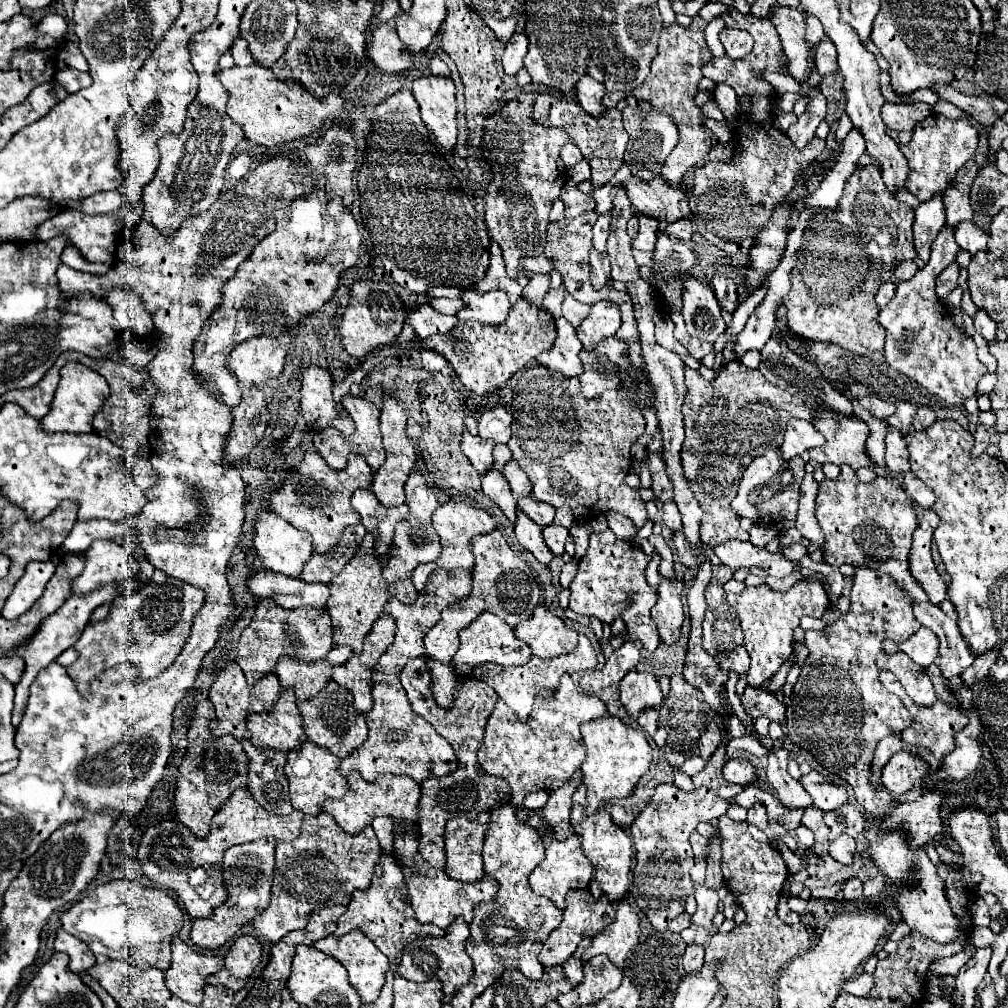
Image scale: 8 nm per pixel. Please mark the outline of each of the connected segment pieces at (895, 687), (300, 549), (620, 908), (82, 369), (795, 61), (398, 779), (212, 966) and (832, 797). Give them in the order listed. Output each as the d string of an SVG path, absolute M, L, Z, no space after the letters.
M883 671L883 673L881 673L881 683L883 683L883 687L885 687L887 691L895 693L899 699L905 699L905 697L907 697L905 689L899 685L899 681L897 681L897 677L895 677L893 673L889 673L889 671Z
M265 509L255 519L255 537L253 537L253 549L257 557L261 559L263 567L269 571L281 571L285 575L299 575L303 571L303 565L313 555L311 535L307 531L295 529L289 521L279 517L277 513Z
M621 899L621 903L617 903L615 909L617 909L615 921L605 931L601 931L599 935L593 937L591 947L587 947L585 953L583 953L583 961L591 959L593 955L605 953L605 955L611 957L611 961L619 969L625 967L627 957L631 955L633 947L639 941L641 921L639 921L637 913L631 909L631 905L629 905L627 899Z
M65 363L61 369L61 381L53 397L53 407L49 415L39 419L41 429L55 433L55 431L75 431L75 433L91 433L93 431L93 415L101 411L105 399L109 397L109 385L105 383L103 375L97 375L93 369L81 363Z
M771 5L767 19L773 23L777 29L783 51L789 59L789 73L793 79L799 83L809 79L809 67L813 65L809 59L809 45L803 41L805 39L805 15L799 13L797 9L783 7L783 5Z
M349 771L347 783L349 783L349 791L345 793L345 797L327 799L327 803L323 805L323 811L331 813L343 831L353 835L361 831L361 827L371 823L371 819L377 815L389 815L389 817L393 815L393 817L405 817L405 819L417 821L417 803L419 803L421 791L419 791L419 785L413 783L413 779L403 775L381 775L377 783L369 783L361 779L357 771Z
M183 939L173 941L173 961L165 971L167 989L187 1003L199 1005L203 999L205 977L217 973L223 967L223 959L215 955L203 955Z
M811 771L799 779L799 783L805 787L805 791L813 797L813 805L821 811L833 811L847 803L847 791L843 785L835 785L827 781L817 771Z

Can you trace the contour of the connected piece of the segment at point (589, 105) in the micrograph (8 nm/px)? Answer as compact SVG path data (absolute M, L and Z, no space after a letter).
M589 73L581 75L575 87L575 95L579 105L589 113L589 115L601 115L603 113L603 95L605 95L605 85L593 79Z

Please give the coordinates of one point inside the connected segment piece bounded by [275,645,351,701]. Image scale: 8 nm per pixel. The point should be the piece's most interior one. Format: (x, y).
(307, 679)

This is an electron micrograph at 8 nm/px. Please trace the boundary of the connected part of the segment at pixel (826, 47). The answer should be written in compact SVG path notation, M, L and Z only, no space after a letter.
M823 35L821 43L817 45L815 65L817 65L819 75L829 75L837 71L837 51L833 47L833 41L829 41L827 35Z

